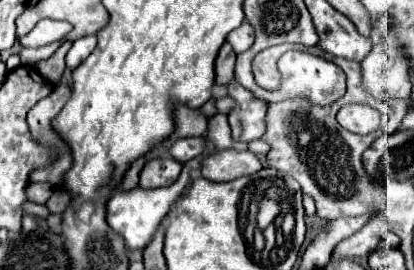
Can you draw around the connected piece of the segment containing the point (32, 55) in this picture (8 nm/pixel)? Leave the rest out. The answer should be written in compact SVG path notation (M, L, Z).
M62 41L58 43L52 43L52 45L46 45L46 47L40 47L40 49L22 49L20 51L20 59L22 59L22 65L34 65L42 59L48 59L58 47L60 47Z

